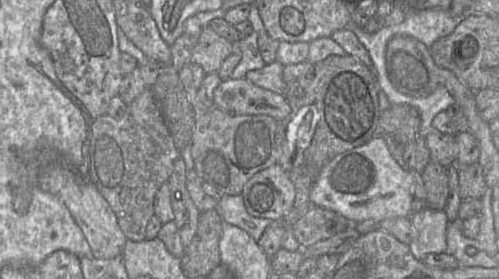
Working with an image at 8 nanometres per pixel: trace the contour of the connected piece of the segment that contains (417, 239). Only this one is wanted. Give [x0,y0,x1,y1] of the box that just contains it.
[409,209,448,260]

